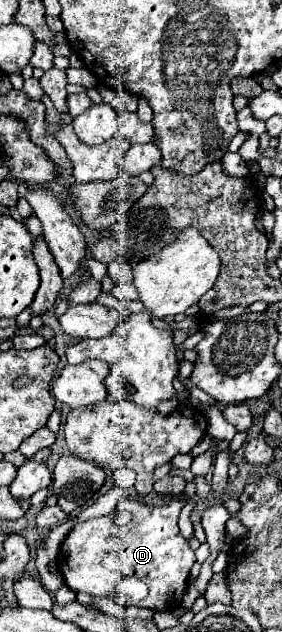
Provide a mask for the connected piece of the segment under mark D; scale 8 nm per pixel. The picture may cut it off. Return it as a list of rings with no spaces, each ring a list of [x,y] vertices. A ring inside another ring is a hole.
[[[124,498],[108,516],[76,524],[58,552],[58,568],[66,586],[74,592],[109,598],[125,607],[144,606],[156,612],[176,610],[182,604],[190,568],[196,562],[194,550],[180,536],[178,528],[178,516],[184,504],[186,500],[178,498],[164,504]],[[137,594],[148,596],[140,601]]]

